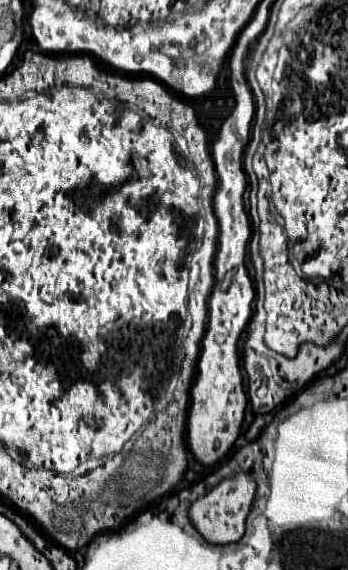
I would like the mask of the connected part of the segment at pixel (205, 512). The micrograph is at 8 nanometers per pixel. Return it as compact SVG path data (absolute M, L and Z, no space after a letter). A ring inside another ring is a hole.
M238 474L238 476L230 476L222 480L220 488L218 486L212 488L204 498L196 500L190 506L192 524L212 544L230 544L240 540L244 534L244 520L254 500L254 490L256 490L256 484L246 474Z

